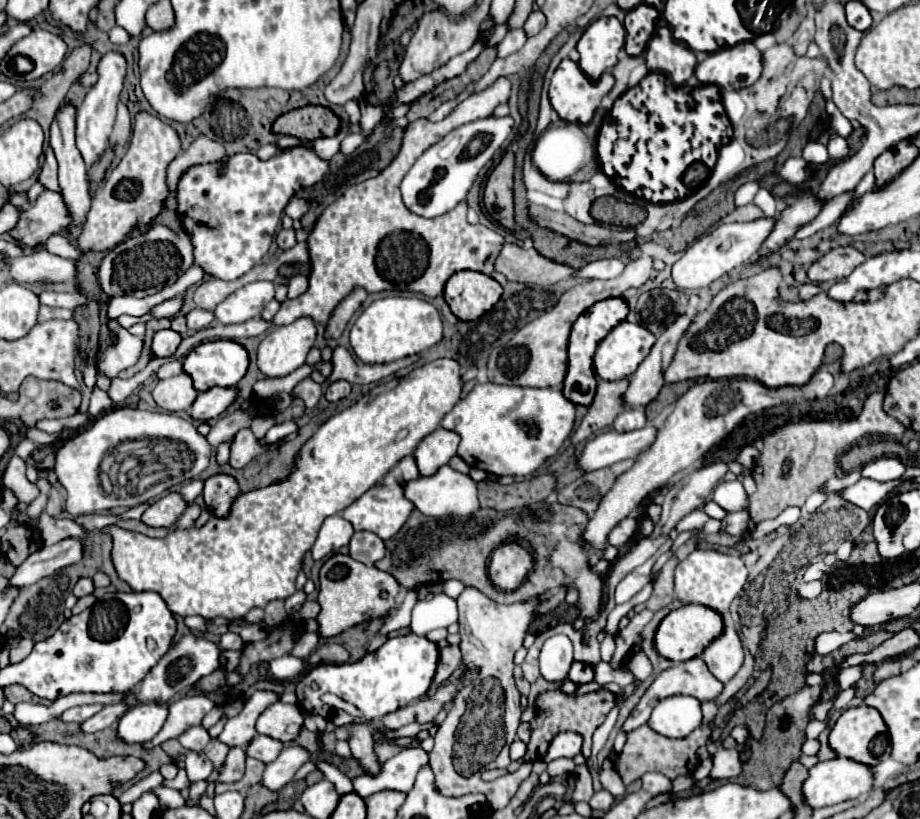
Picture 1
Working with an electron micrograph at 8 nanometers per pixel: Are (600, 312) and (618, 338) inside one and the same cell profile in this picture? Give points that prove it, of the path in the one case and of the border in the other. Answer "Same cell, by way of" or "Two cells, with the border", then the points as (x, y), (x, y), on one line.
Two cells, with the border (597, 377), (592, 366), (592, 360), (598, 344), (610, 333), (614, 326), (618, 326), (620, 322), (627, 320)

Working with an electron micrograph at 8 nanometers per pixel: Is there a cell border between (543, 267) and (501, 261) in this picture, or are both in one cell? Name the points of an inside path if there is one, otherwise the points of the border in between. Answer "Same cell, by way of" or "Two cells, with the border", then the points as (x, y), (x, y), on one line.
Same cell, by way of (522, 267)

